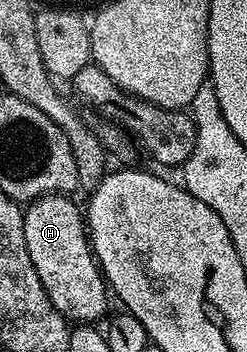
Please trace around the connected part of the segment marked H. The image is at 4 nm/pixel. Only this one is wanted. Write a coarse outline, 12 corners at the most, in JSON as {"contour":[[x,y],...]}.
{"contour":[[24,208],[27,253],[57,312],[93,325],[110,296],[82,208]]}

